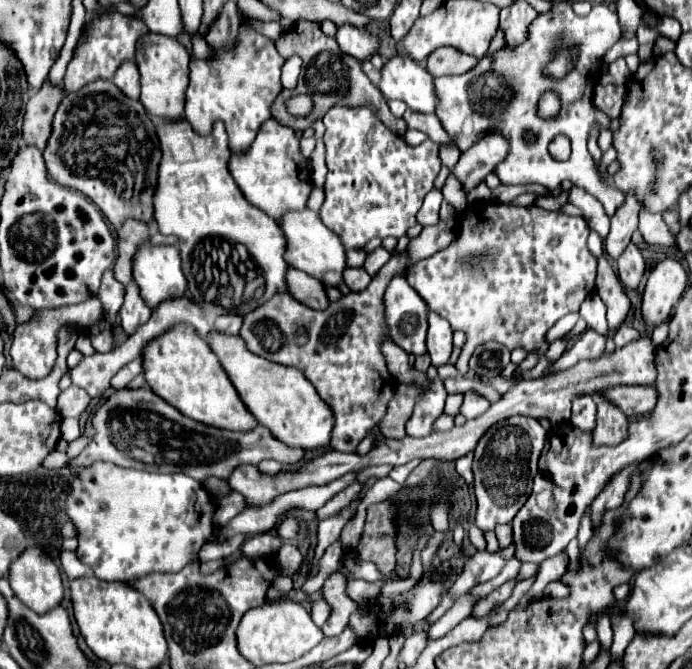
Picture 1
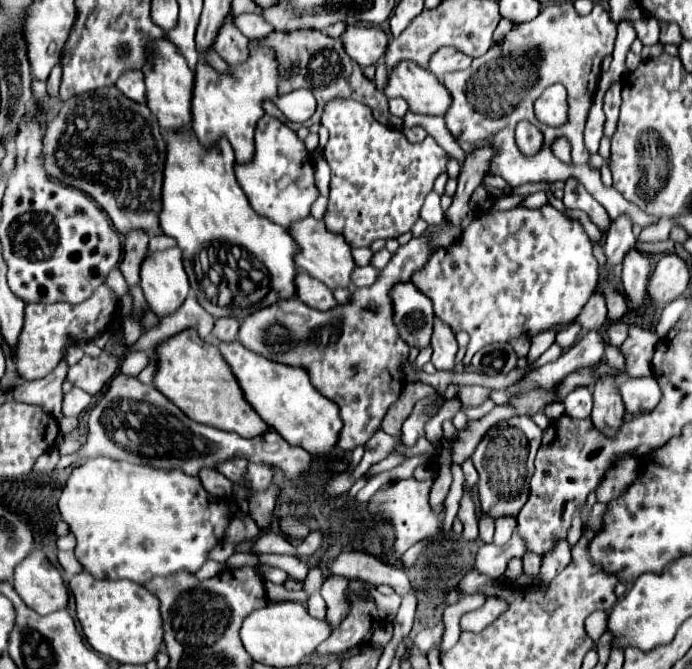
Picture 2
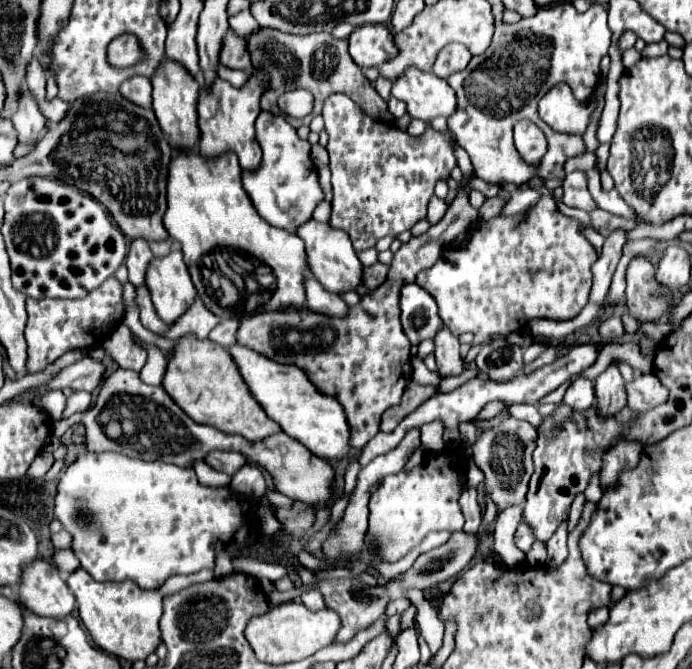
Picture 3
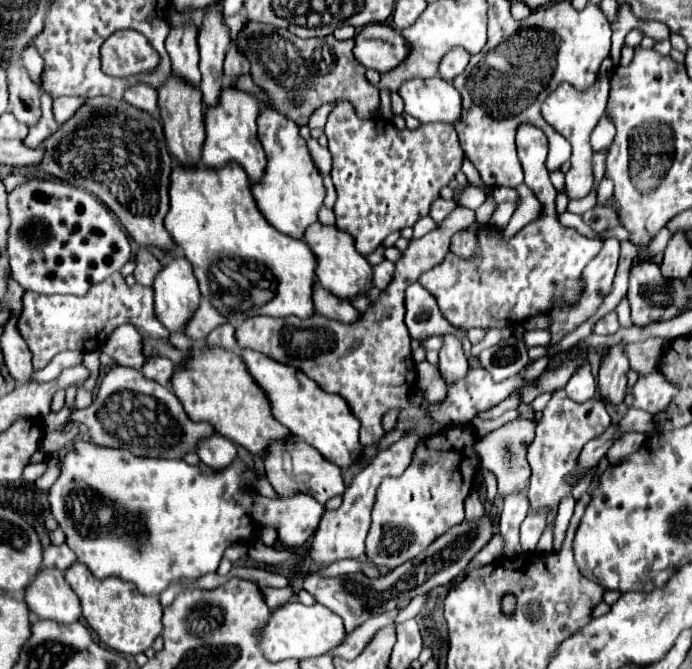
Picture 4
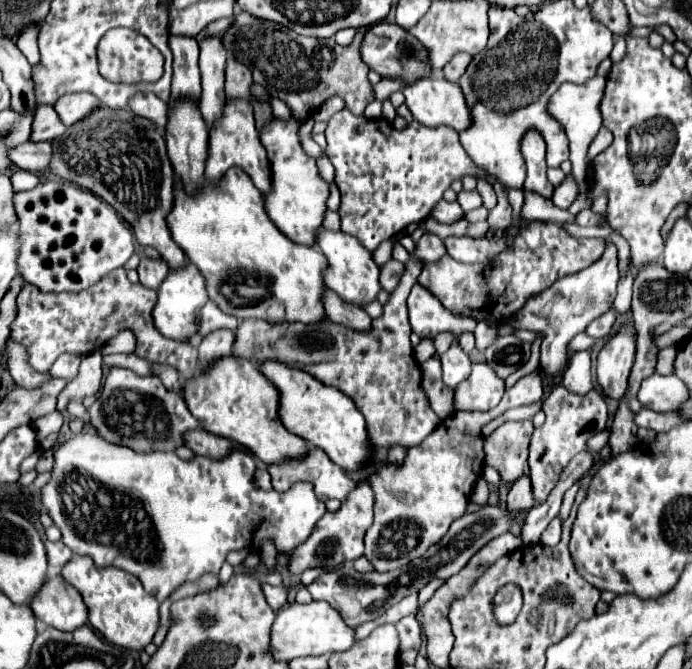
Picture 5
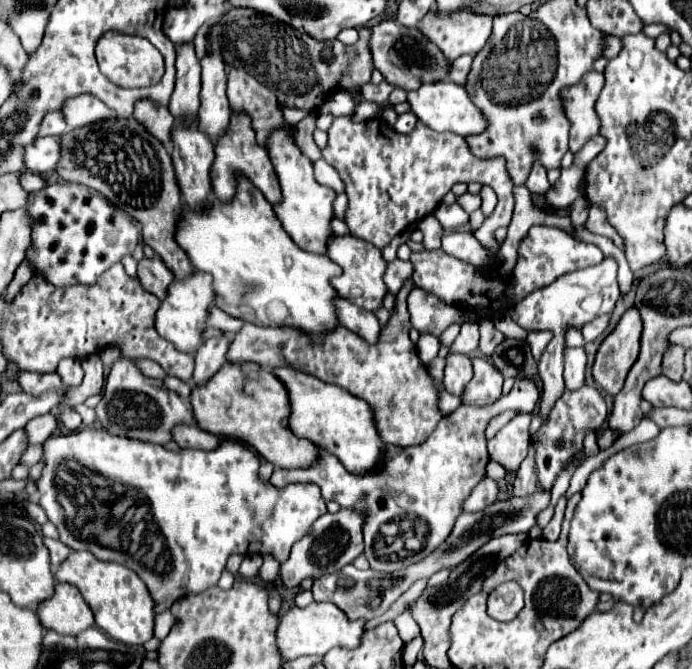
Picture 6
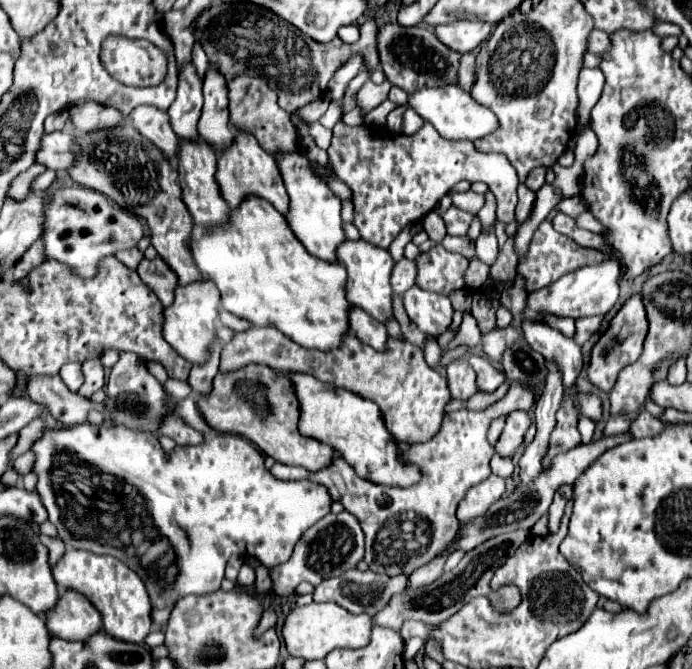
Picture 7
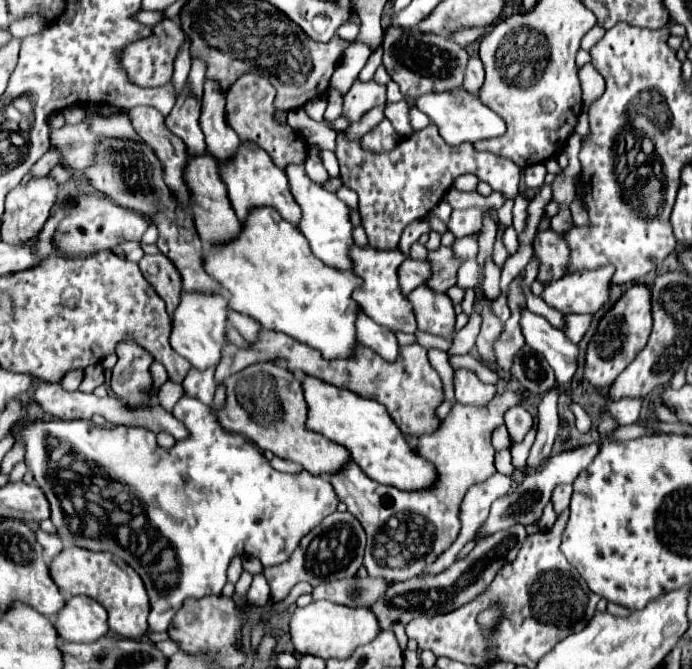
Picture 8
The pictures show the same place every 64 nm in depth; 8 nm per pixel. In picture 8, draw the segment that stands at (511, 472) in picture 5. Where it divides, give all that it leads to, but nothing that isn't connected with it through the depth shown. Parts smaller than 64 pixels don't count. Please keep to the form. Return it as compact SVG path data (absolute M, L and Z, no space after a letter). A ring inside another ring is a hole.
M514 406L506 412L506 428L508 428L508 436L512 444L522 442L524 434L532 428L532 424L534 424L532 416L522 406Z

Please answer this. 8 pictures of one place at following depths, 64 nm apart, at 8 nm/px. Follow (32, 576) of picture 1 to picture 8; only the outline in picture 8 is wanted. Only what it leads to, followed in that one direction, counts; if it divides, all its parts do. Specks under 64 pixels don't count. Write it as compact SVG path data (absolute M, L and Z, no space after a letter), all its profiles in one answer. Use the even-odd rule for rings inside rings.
M72 596L54 620L56 632L68 642L96 642L108 634L106 610L88 596Z

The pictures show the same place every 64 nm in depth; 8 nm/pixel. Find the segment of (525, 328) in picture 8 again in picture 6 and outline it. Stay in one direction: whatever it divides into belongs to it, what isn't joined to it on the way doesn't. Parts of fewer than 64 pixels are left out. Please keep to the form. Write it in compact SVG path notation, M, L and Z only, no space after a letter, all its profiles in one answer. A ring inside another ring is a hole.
M530 332L530 334L528 334L531 352L537 362L540 360L544 348L546 348L546 344L548 344L550 338L552 338L550 332ZM566 348L564 364L564 382L568 390L578 390L586 384L586 352L584 348Z

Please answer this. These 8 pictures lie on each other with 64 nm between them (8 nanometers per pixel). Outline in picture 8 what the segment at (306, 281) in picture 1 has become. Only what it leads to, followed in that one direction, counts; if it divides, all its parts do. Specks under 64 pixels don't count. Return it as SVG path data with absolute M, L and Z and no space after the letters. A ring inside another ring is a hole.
M362 310L356 318L356 334L360 338L360 344L378 352L384 360L390 360L390 362L396 360L398 342L396 342L396 336L392 334L392 330L372 322L372 318L368 318Z

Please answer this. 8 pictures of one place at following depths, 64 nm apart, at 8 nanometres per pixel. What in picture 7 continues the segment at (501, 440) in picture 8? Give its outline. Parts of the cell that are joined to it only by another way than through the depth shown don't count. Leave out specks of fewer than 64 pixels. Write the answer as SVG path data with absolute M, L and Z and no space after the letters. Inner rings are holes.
M500 416L500 418L496 418L496 420L490 424L490 428L488 428L488 440L490 440L490 444L494 444L494 442L498 440L500 432L502 432L502 428L504 428L504 422L506 422L506 416Z

